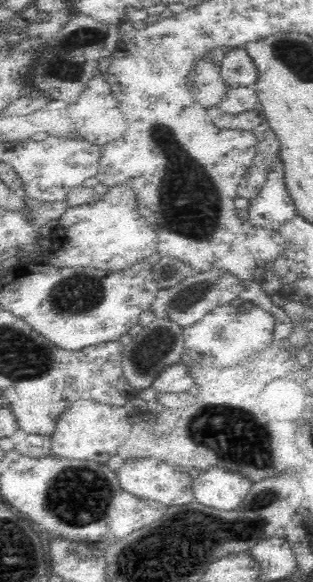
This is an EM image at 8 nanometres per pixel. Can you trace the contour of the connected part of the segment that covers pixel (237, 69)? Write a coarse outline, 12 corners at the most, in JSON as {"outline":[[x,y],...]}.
{"outline":[[246,47],[221,57],[221,77],[232,88],[254,87],[259,68]]}

